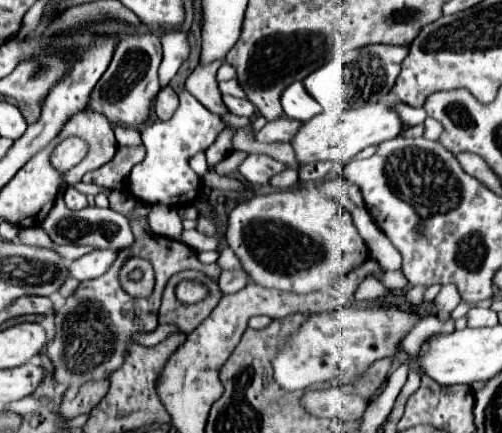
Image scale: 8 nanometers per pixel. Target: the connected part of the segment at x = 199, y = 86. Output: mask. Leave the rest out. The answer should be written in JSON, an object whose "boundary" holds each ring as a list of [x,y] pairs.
{"boundary":[[[213,63],[213,65],[205,65],[205,67],[197,67],[189,77],[187,77],[187,83],[185,83],[185,89],[197,97],[197,101],[201,101],[211,113],[217,113],[217,115],[223,115],[223,113],[229,113],[225,103],[221,101],[221,91],[217,87],[217,81],[215,81],[215,71],[221,63]]]}

